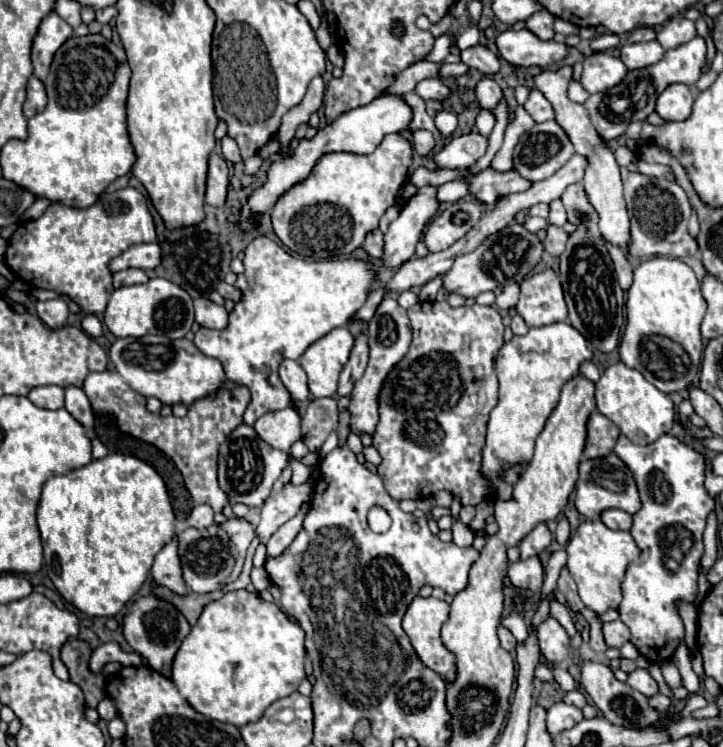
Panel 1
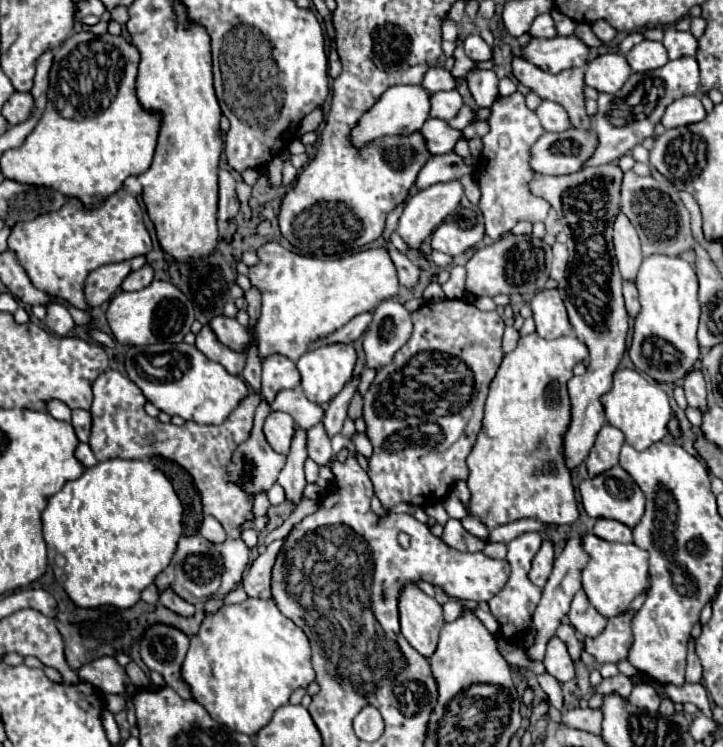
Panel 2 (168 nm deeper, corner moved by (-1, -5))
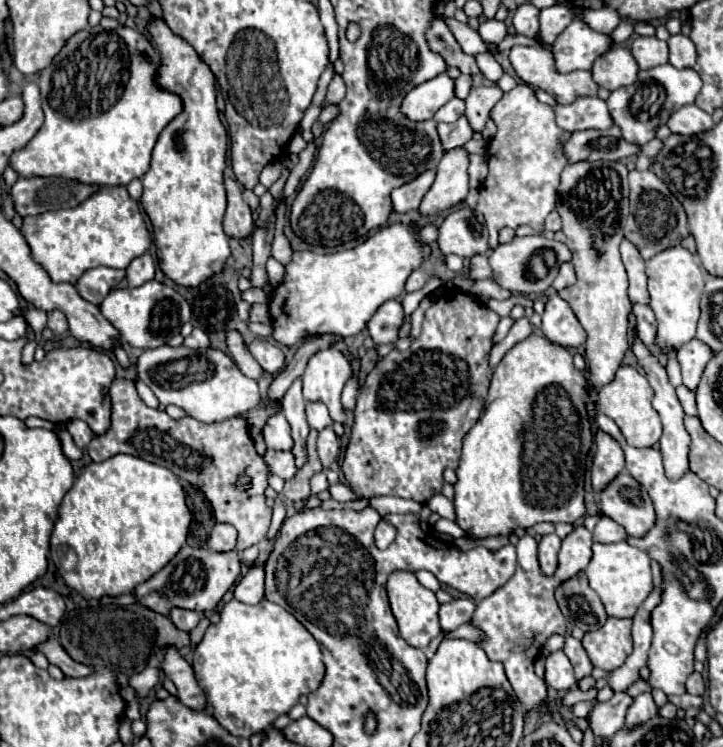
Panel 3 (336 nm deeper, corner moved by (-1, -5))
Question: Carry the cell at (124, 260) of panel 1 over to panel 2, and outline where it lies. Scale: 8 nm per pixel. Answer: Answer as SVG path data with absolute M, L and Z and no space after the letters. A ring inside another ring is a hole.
M133 257L121 263L109 263L89 273L85 281L85 299L89 307L101 307L105 301L111 299L111 293L115 293L123 279L145 265L145 257Z

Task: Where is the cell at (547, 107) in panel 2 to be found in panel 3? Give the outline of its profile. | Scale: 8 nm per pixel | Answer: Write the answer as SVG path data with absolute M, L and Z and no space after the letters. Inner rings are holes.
M599 97L577 99L571 105L553 105L555 121L565 131L587 131L587 129L605 129L611 127L607 103Z

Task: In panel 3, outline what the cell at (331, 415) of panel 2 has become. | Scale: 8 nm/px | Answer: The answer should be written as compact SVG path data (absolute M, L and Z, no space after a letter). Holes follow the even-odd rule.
M327 425L321 433L319 433L319 441L317 441L317 451L321 457L323 467L327 469L339 455L339 439L333 431L333 425Z

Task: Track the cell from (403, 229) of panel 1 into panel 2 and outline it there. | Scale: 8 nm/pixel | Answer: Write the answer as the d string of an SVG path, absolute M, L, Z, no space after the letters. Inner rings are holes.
M459 181L435 183L405 203L399 219L397 233L409 247L417 249L427 235L437 229L447 215L451 215L463 197L463 187Z

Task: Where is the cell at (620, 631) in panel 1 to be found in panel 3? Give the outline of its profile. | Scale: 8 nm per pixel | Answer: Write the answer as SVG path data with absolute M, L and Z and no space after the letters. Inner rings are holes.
M609 617L605 627L585 633L581 643L595 667L615 671L625 663L625 659L633 653L631 625L633 619Z

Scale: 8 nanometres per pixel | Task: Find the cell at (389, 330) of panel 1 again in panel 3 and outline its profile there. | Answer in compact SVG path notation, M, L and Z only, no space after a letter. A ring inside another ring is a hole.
M391 299L375 311L375 315L367 323L367 329L375 345L393 345L399 339L401 325L403 325L403 307L399 301Z

